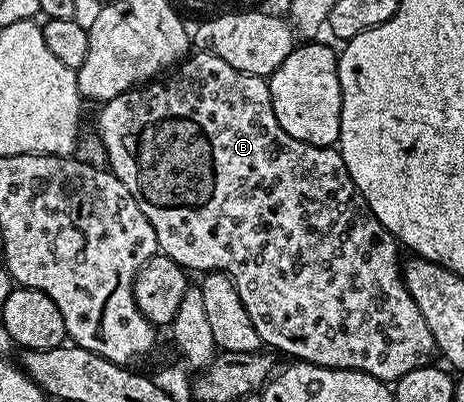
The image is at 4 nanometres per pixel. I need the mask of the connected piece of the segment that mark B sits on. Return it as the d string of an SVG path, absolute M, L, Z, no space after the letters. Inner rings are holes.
M195 51L178 62L162 79L152 79L104 101L100 109L103 110L99 113L97 136L107 153L106 164L110 172L117 179L121 179L125 187L129 187L129 195L137 199L137 207L145 211L145 219L153 223L159 252L188 271L196 269L196 274L199 275L229 275L229 279L233 279L233 287L237 287L237 295L241 295L241 303L245 303L245 311L249 311L249 319L253 319L253 327L257 327L257 335L261 335L264 346L272 350L280 349L295 361L305 361L309 365L320 365L326 369L356 369L357 372L373 375L384 383L399 381L401 375L409 375L409 371L417 371L417 367L425 367L436 360L433 331L429 331L425 315L421 315L417 303L413 303L413 295L409 295L403 282L401 260L399 261L401 249L395 236L379 222L377 215L373 215L369 203L365 203L338 148L310 145L301 139L293 139L293 135L289 135L289 131L285 131L285 127L277 123L271 86L264 78L237 71L237 67L229 67L225 59L217 59L217 55L212 53Z

